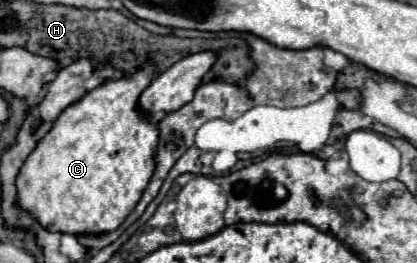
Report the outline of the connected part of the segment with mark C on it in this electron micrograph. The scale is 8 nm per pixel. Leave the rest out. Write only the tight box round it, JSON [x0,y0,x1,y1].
[16,64,158,234]

